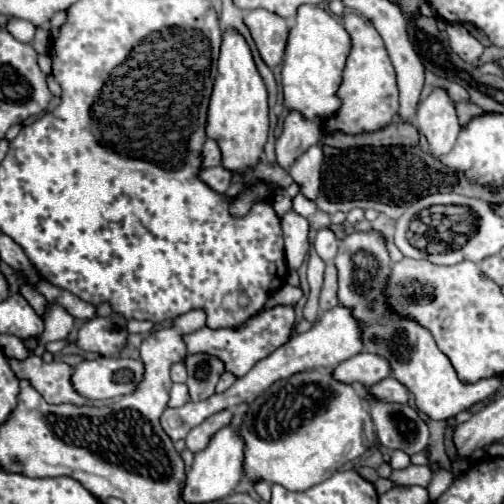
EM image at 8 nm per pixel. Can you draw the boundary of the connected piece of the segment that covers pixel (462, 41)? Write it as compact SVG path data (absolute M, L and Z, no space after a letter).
M449 23L445 31L447 31L447 37L449 37L451 49L453 49L463 61L473 63L473 61L477 61L477 59L481 57L483 45L481 45L473 35L469 35L469 31L467 31L463 25L459 25L459 23L453 25L453 23Z

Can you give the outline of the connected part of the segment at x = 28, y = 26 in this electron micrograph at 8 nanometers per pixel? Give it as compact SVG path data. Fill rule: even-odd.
M11 19L7 31L11 31L11 35L15 35L15 39L19 39L21 43L31 43L35 35L35 25L25 19Z

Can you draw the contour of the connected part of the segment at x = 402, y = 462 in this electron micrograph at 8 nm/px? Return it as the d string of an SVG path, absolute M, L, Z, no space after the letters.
M393 451L391 453L391 467L393 469L405 469L410 464L410 458L405 451Z

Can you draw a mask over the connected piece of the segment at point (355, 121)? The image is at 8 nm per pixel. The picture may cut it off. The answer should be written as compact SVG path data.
M349 13L343 17L343 27L351 35L353 47L343 71L343 83L339 87L339 99L343 107L325 121L325 131L345 131L345 133L363 133L363 131L377 131L389 125L397 117L399 109L399 93L395 85L395 69L383 47L383 39L371 23L363 17Z

